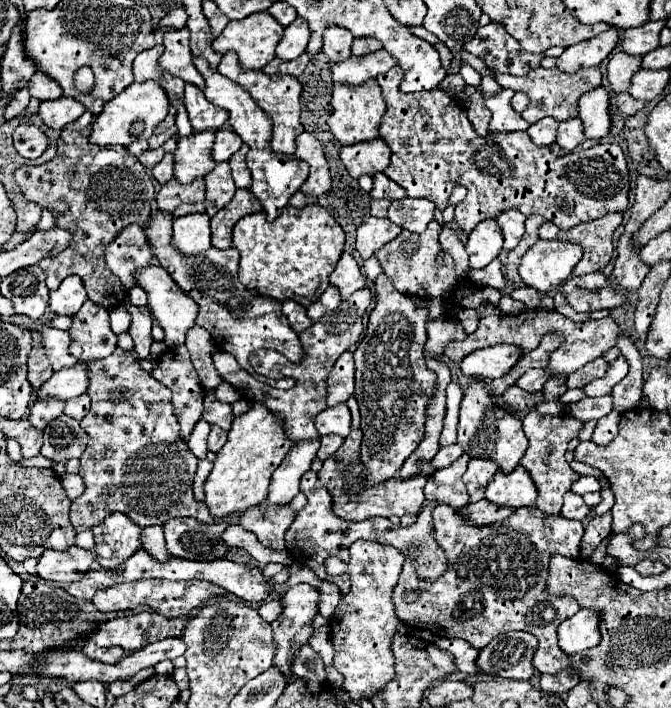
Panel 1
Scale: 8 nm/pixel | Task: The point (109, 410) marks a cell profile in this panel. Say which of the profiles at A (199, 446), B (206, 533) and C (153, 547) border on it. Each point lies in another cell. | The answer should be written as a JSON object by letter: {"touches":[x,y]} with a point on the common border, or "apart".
{"A":{"touches":[190,451]},"B":{"touches":[187,516]},"C":{"touches":[153,525]}}

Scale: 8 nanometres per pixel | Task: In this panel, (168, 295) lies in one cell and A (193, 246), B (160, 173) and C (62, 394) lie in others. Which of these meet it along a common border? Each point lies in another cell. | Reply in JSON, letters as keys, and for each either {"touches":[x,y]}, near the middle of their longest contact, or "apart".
{"A":"apart","B":"apart","C":"apart"}

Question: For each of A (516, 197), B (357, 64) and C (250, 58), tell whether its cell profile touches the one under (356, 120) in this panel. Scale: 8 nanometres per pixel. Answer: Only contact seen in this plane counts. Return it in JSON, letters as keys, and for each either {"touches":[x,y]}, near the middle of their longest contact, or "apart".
{"A":{"touches":[384,102]},"B":{"touches":[355,84]},"C":"apart"}

